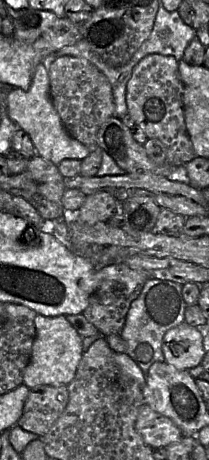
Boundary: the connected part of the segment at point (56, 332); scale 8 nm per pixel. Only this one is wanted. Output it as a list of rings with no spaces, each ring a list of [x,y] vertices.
[[[37,314],[34,320],[36,336],[29,363],[24,369],[23,384],[29,389],[41,385],[67,386],[74,378],[82,358],[82,340],[66,316],[47,317]]]

